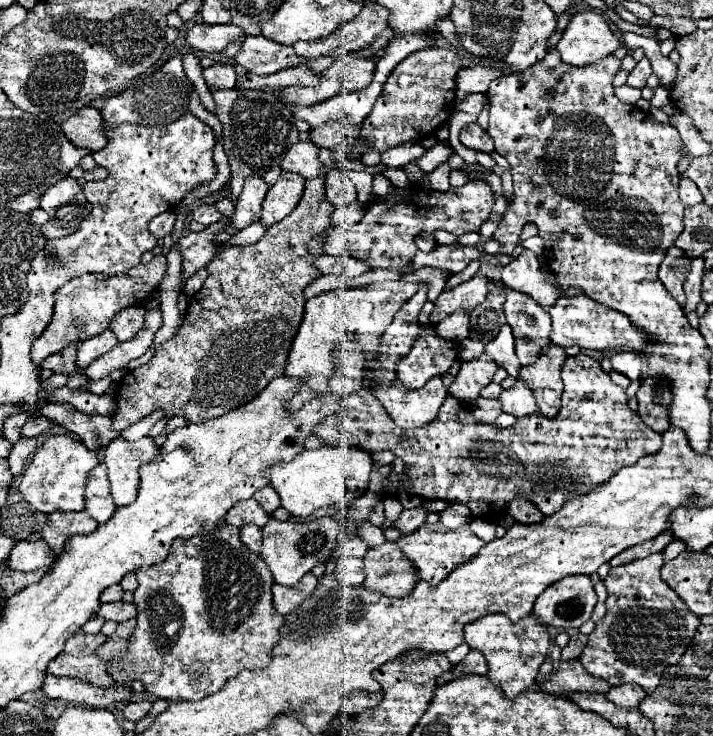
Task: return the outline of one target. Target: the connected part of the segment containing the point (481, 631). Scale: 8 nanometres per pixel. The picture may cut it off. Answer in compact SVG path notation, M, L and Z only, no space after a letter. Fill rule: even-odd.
M491 614L483 616L465 628L465 642L487 656L489 674L487 678L505 692L509 700L513 700L517 694L525 692L535 684L535 678L539 674L539 666L549 656L549 632L543 624L537 622L535 616L525 618L517 624L507 620L503 614Z

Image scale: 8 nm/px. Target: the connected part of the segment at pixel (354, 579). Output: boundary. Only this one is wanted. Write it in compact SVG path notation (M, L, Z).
M339 558L337 568L335 568L337 582L343 586L355 586L363 584L365 572L363 572L363 560L361 558Z

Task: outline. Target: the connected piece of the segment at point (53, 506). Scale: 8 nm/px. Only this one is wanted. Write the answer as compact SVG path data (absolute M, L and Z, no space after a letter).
M55 434L49 436L43 446L35 452L31 464L23 472L19 492L23 498L39 512L79 512L83 510L85 500L85 482L89 472L99 464L97 454L91 452L81 440L69 434Z

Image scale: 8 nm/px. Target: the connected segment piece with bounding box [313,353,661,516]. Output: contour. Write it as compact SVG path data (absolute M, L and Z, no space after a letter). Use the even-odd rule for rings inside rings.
M583 353L569 356L561 370L561 380L565 388L557 416L523 418L509 428L509 436L501 434L501 440L493 440L493 426L473 418L469 406L459 404L453 396L447 396L431 424L401 430L393 426L383 404L379 404L367 388L345 396L341 410L323 418L313 434L325 444L359 446L371 454L393 450L405 462L409 476L405 490L409 494L427 500L463 502L475 516L485 516L483 504L489 506L489 512L491 508L503 510L503 504L515 494L521 494L547 516L557 512L563 502L575 498L575 494L579 496L593 490L597 484L607 482L619 468L631 466L641 456L661 448L661 434L647 428L639 414L629 410L625 392L601 370L598 359ZM513 428L517 438L511 436ZM525 436L531 440L525 440ZM491 476L503 482L491 482Z

